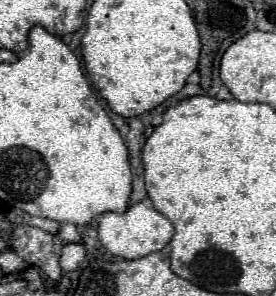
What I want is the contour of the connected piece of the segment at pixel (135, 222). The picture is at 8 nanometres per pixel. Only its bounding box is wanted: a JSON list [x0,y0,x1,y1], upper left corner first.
[98,202,174,258]

